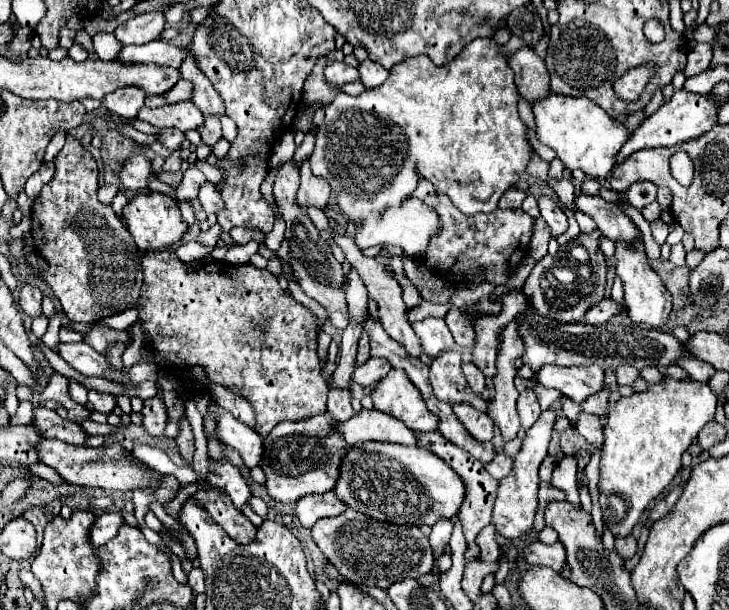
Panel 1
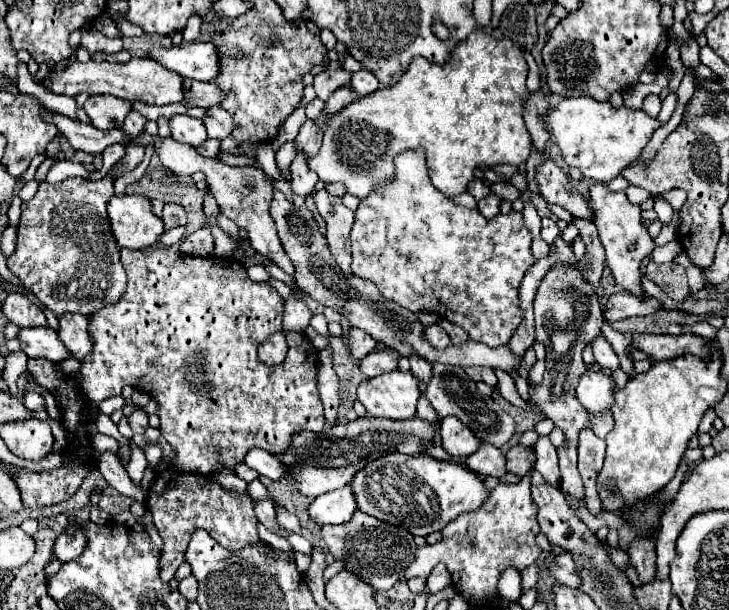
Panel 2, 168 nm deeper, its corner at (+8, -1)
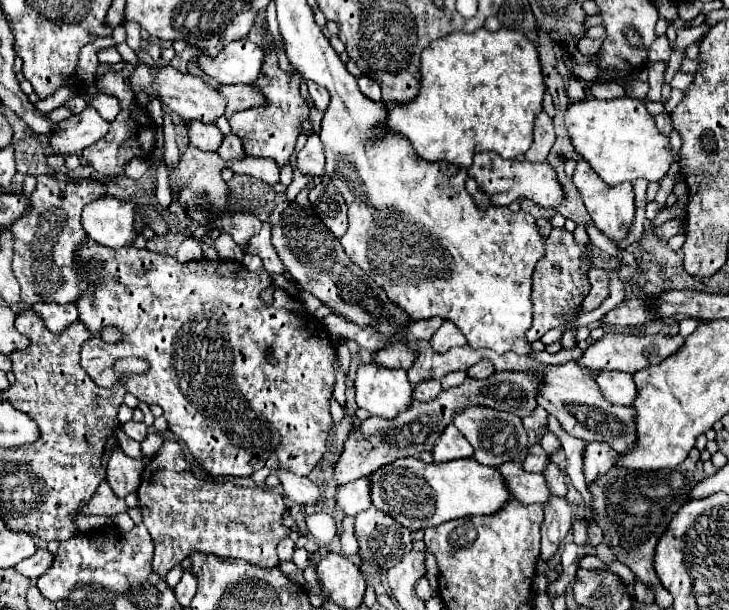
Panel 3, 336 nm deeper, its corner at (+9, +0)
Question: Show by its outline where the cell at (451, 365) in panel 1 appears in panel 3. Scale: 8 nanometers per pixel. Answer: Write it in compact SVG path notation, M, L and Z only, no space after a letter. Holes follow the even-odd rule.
M465 406L461 414L453 416L453 424L475 448L473 458L485 466L499 466L503 462L515 460L525 452L525 448L529 444L527 432L525 432L519 416L509 414L509 412L501 412L501 410L493 410L487 406Z

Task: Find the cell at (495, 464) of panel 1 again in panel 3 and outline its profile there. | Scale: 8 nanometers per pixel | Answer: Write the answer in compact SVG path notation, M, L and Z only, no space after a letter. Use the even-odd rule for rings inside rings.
M533 444L533 446L529 446L529 454L525 456L525 460L521 464L523 464L523 470L527 470L527 472L543 472L547 462L549 462L549 456L541 450L539 444Z

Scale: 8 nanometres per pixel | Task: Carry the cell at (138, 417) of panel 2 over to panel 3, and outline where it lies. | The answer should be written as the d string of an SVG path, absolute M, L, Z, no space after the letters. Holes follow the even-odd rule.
M127 422L127 424L123 424L123 430L125 430L125 434L129 436L129 438L133 438L133 440L137 440L137 442L143 442L145 440L145 436L147 436L147 426L143 424L143 422Z

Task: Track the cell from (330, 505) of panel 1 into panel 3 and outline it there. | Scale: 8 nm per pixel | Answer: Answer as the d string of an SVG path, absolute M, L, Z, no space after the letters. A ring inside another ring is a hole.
M361 478L361 480L353 480L345 486L339 486L337 494L335 494L335 504L343 516L355 516L361 510L369 508L371 506L369 480Z

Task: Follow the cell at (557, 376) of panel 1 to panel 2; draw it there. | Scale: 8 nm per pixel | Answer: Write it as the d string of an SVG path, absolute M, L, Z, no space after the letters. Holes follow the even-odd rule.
M586 371L578 383L576 395L588 411L606 411L614 405L614 379L604 373Z

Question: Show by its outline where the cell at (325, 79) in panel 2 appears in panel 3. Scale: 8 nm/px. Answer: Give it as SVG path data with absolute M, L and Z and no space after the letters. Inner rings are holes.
M307 82L307 86L309 86L309 96L315 102L315 108L323 112L327 108L327 104L329 104L329 92L323 86L315 84L315 82Z

